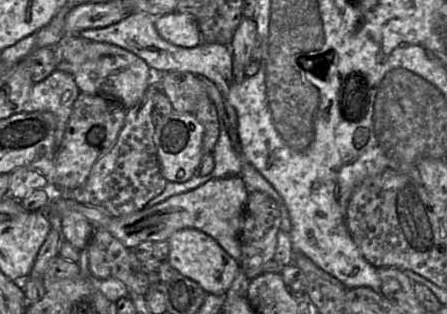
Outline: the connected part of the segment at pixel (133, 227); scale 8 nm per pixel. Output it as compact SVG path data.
M240 176L212 179L194 190L174 195L151 208L144 208L141 211L121 217L113 217L110 225L107 227L107 231L121 241L128 249L133 250L137 245L145 241L167 241L174 232L181 229L197 229L215 239L227 253L239 261L241 257L239 237L248 195L246 185Z

